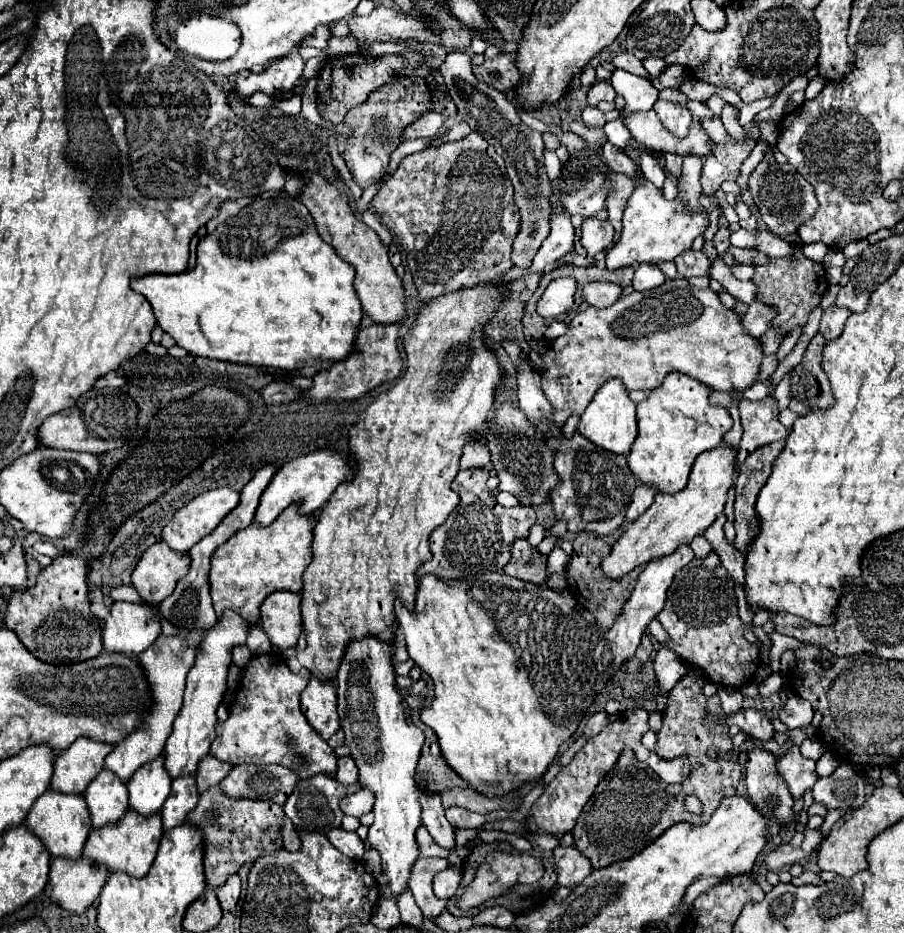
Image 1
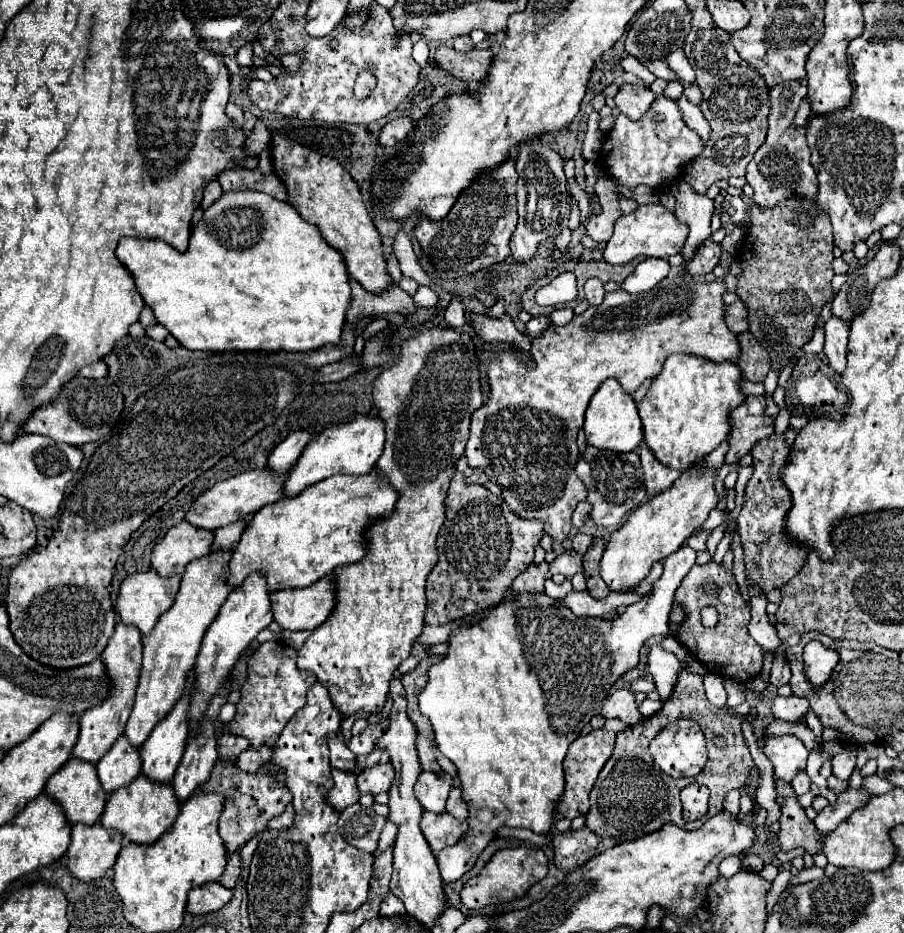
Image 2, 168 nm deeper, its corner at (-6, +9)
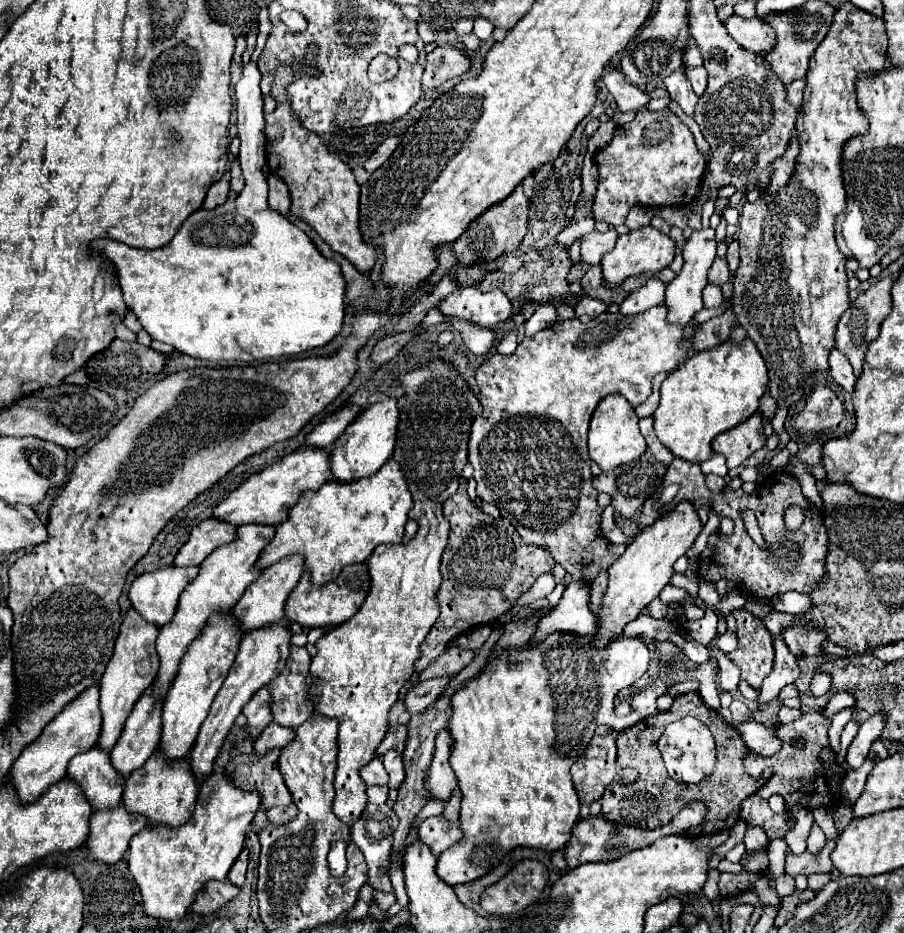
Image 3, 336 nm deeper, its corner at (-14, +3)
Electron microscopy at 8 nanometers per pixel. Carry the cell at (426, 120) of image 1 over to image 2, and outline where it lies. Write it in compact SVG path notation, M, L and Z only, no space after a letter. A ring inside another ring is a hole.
M398 116L394 120L390 120L384 128L382 128L382 134L380 134L380 144L384 148L392 148L396 142L404 140L412 130L416 128L416 120L412 120L410 116Z

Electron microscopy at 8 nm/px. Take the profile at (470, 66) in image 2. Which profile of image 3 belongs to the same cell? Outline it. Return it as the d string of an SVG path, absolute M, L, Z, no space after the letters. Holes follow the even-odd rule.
M438 46L434 52L426 56L422 86L436 88L444 84L448 78L466 74L468 68L470 68L470 60L460 50L450 46Z

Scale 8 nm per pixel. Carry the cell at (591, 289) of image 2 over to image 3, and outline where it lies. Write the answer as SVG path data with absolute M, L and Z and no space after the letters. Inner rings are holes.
M584 296L584 298L576 304L576 308L574 308L576 316L582 316L582 314L598 316L598 314L602 314L604 310L606 310L606 304L604 304L602 300L598 300L598 298L592 298L592 296Z

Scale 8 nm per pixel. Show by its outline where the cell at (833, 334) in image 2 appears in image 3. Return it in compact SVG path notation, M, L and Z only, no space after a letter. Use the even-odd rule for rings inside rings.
M830 354L830 376L834 378L836 384L840 384L846 392L854 392L856 376L852 372L852 366L844 358L844 354Z

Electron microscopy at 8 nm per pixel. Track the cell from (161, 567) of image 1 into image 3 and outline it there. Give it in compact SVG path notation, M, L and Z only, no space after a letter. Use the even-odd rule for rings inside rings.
M218 518L202 520L190 532L190 540L178 550L174 566L198 566L204 562L208 554L212 554L212 550L232 542L234 536L236 536L236 524Z

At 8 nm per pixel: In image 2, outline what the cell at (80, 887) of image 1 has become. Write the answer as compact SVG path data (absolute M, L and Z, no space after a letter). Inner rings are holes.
M82 824L72 826L72 842L66 852L66 870L80 882L92 882L106 876L106 872L114 866L116 856L122 848L122 836L118 832L110 832L106 828L100 828L100 824L88 828Z

